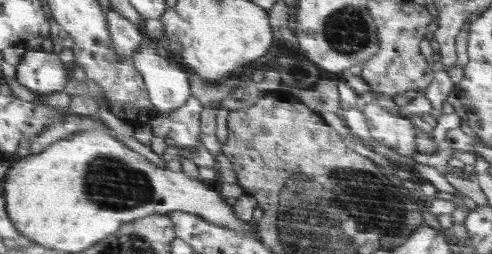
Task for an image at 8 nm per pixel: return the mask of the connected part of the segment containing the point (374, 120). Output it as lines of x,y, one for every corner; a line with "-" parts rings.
368,101
359,105
359,108
363,112
370,134
374,139
387,147
396,149
399,154
412,155
416,148
414,138
417,133
412,122
398,115
392,116
392,113
386,112
386,109
382,110
380,105

